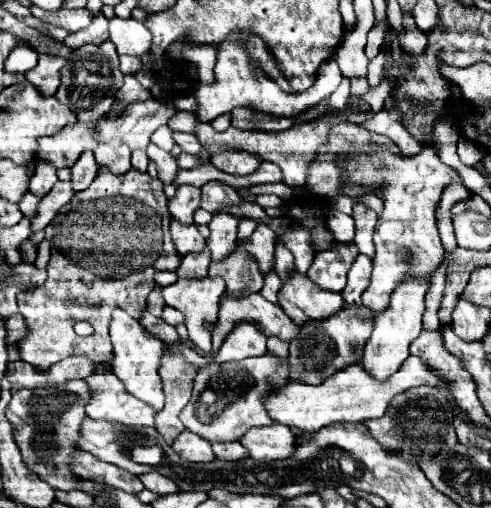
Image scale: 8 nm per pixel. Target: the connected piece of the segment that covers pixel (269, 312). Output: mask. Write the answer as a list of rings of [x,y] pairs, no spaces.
[[[225,294],[219,308],[219,322],[213,330],[213,352],[221,348],[225,334],[229,334],[229,330],[233,330],[233,326],[239,322],[249,322],[267,338],[277,336],[285,342],[291,342],[299,334],[299,328],[293,324],[293,320],[289,320],[279,306],[271,304],[261,294],[247,294],[239,300]]]

